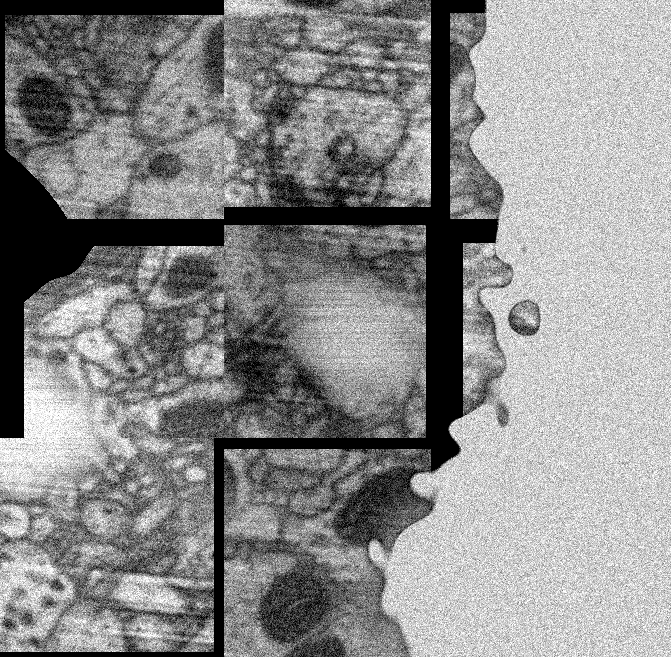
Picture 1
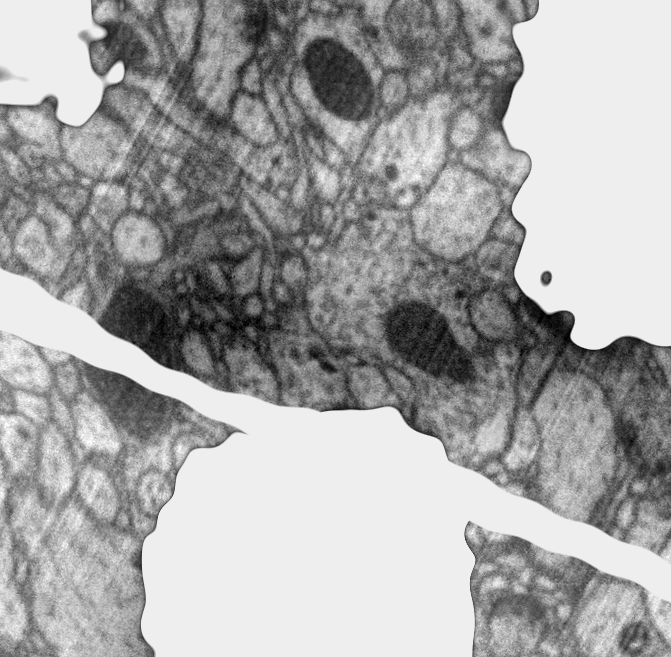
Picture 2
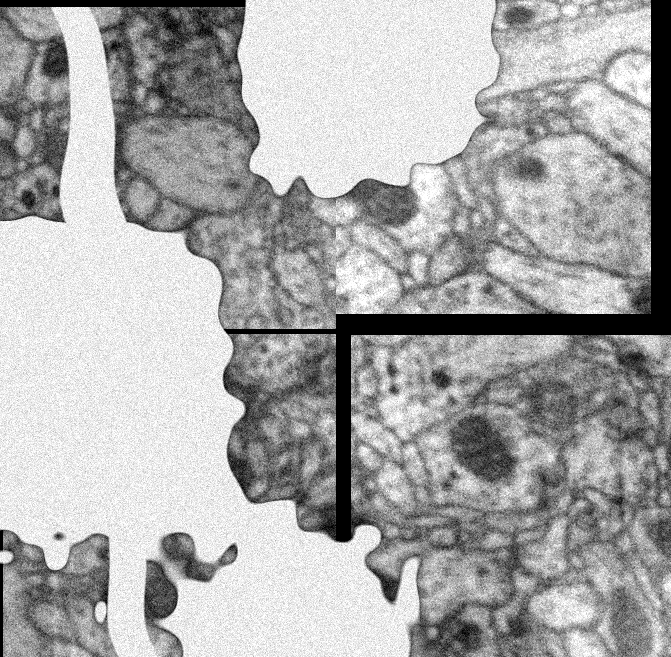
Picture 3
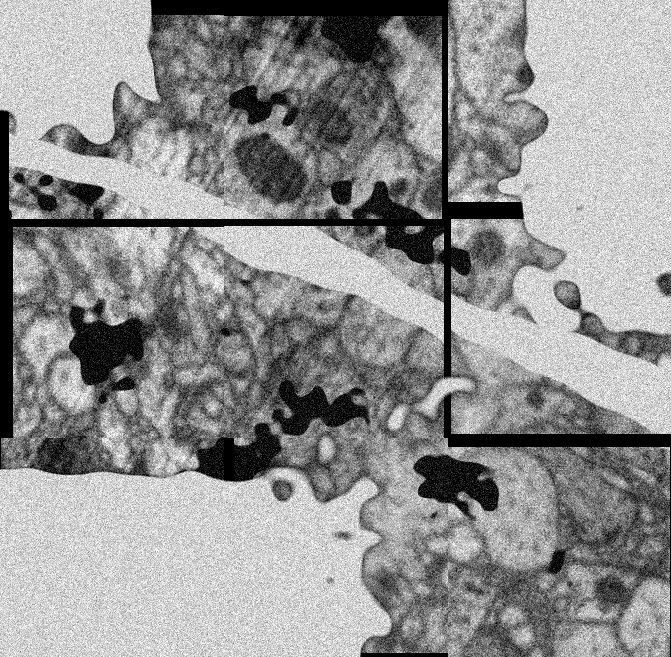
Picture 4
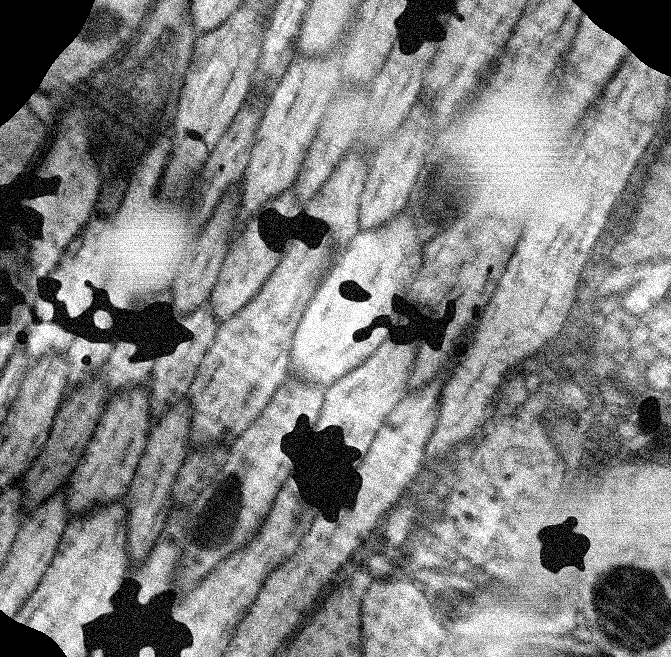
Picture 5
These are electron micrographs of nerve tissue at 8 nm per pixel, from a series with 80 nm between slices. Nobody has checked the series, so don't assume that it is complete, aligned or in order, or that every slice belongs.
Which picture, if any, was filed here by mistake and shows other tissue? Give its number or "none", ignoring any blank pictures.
5

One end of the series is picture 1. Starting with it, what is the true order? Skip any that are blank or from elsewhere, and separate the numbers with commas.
1, 3, 4, 2

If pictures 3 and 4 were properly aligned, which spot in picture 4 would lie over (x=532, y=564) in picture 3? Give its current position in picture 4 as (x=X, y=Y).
(x=179, y=106)

